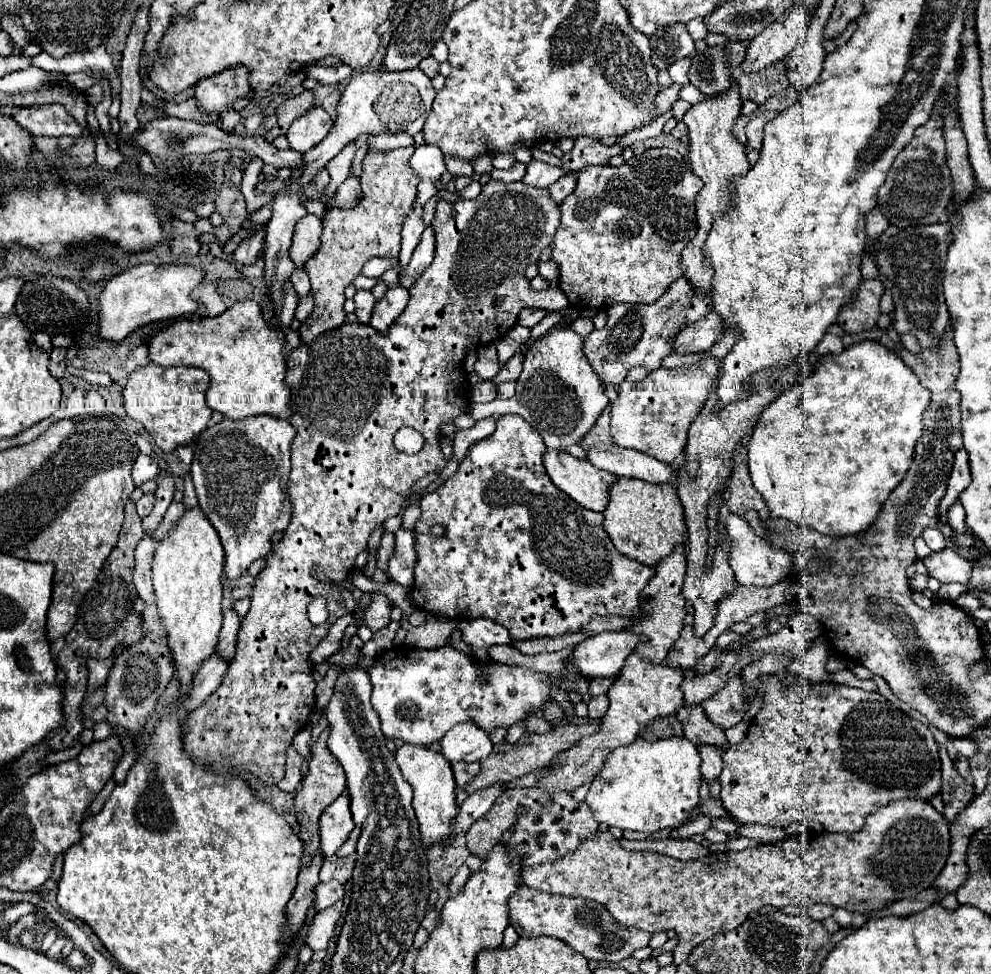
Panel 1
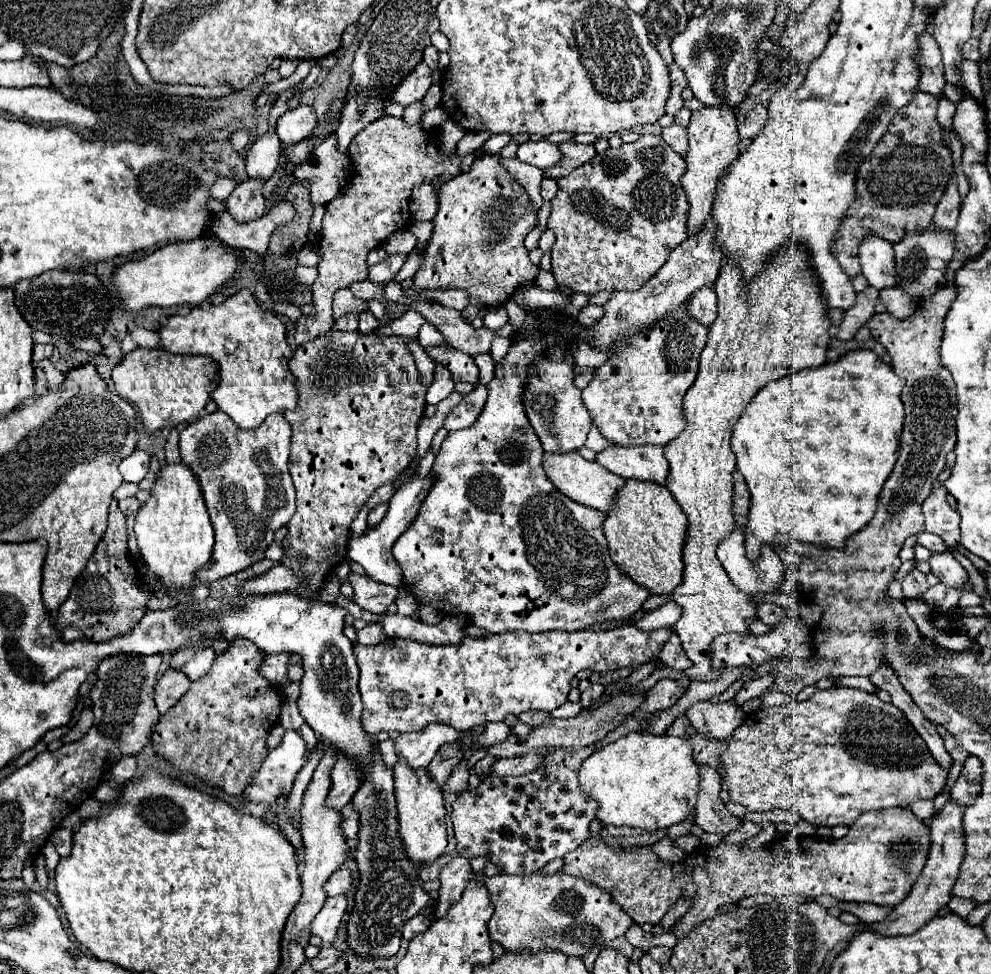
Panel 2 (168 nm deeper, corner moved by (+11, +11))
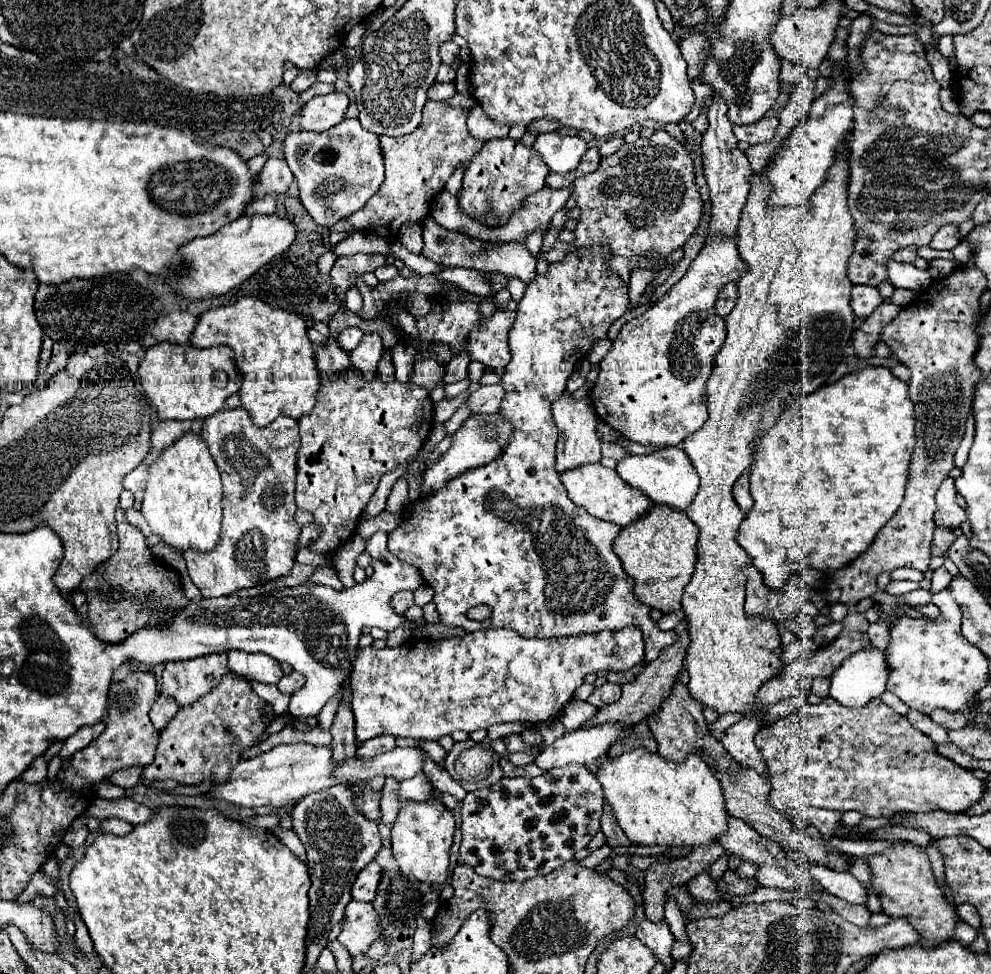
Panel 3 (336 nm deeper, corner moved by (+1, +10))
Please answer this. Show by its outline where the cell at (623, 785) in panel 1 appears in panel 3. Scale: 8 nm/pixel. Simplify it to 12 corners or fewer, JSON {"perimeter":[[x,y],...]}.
{"perimeter":[[636,747],[598,781],[634,845],[702,847],[728,829],[698,755]]}

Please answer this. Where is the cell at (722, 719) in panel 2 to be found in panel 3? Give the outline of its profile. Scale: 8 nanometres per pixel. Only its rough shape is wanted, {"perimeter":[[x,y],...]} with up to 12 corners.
{"perimeter":[[742,719],[720,743],[736,763],[766,777],[754,745],[758,721]]}

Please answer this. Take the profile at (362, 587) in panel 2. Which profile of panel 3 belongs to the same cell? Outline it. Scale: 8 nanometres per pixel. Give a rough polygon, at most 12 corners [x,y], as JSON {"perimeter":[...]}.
{"perimeter":[[400,591],[392,597],[392,609],[404,615],[414,605],[412,591]]}

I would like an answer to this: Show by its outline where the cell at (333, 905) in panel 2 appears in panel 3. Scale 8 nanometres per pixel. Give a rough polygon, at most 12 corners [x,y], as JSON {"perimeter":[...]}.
{"perimeter":[[350,901],[338,941],[352,957],[380,937],[372,903]]}

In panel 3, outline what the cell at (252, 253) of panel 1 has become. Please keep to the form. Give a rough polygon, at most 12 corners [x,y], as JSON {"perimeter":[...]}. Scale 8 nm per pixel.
{"perimeter":[[270,157],[256,183],[256,199],[284,193],[294,175]]}

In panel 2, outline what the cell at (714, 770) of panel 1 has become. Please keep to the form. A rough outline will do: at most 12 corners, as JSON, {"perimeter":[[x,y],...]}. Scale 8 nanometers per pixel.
{"perimeter":[[698,764],[696,824],[704,832],[730,834],[740,818],[720,800],[720,774]]}

